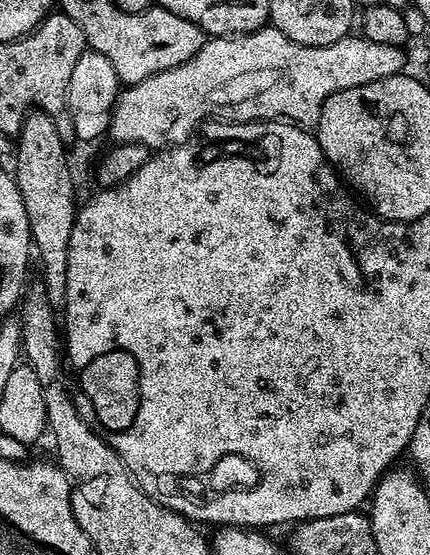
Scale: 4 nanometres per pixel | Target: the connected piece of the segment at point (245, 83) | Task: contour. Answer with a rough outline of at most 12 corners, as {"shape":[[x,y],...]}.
{"shape":[[270,26],[126,85],[109,136],[162,150],[210,116],[311,130],[403,48]]}

